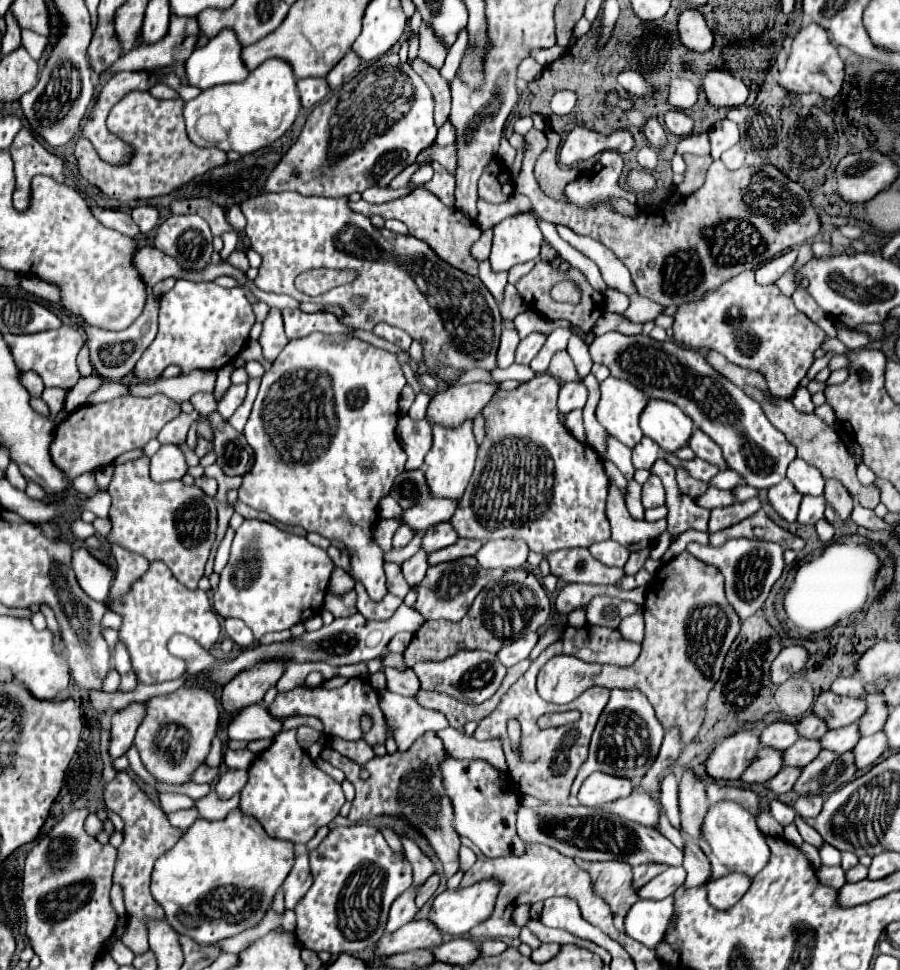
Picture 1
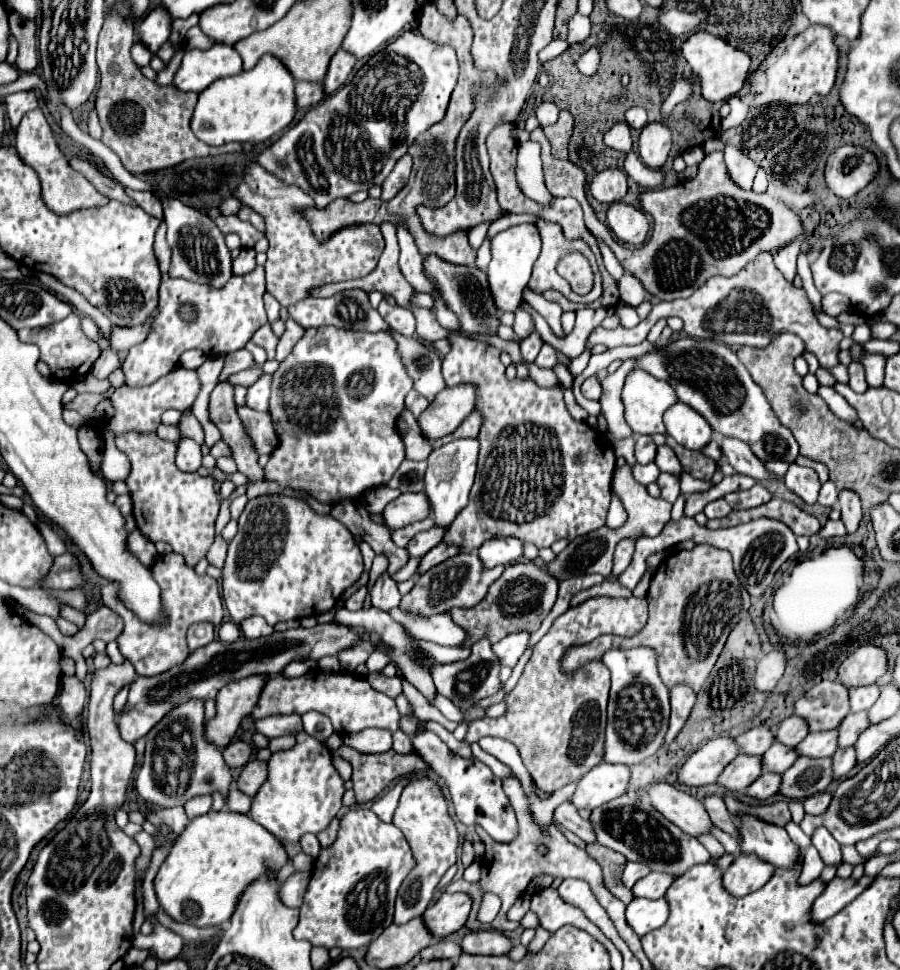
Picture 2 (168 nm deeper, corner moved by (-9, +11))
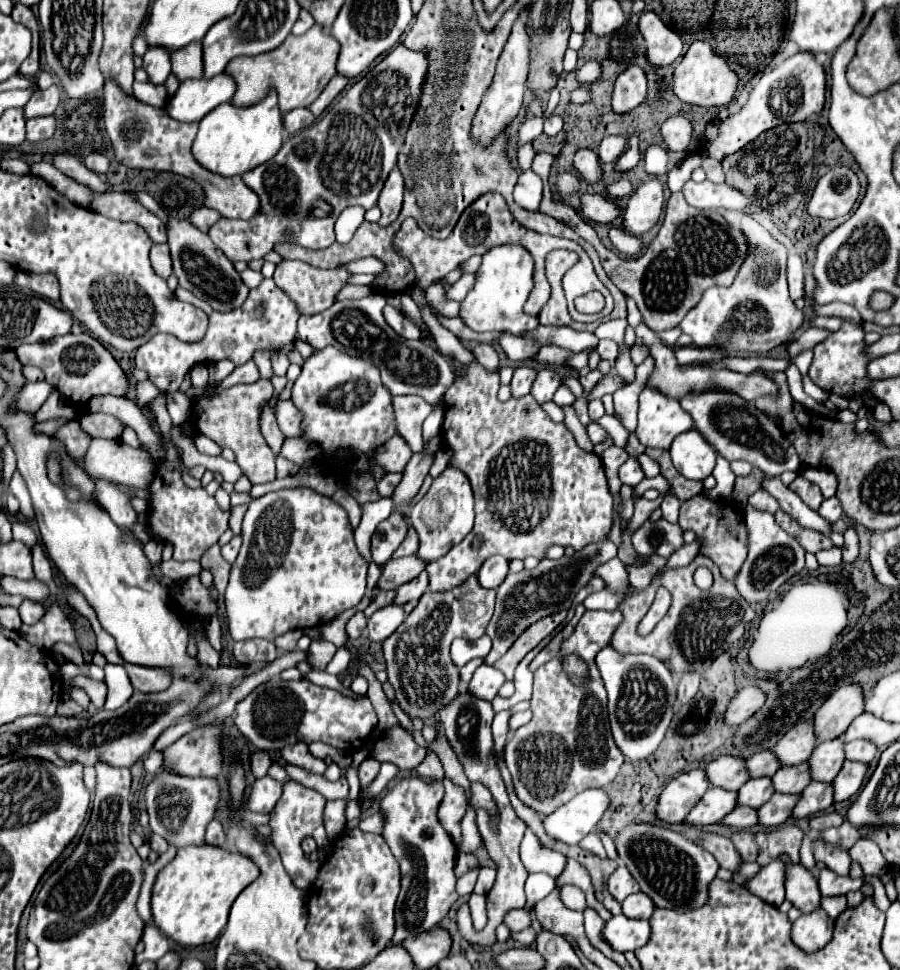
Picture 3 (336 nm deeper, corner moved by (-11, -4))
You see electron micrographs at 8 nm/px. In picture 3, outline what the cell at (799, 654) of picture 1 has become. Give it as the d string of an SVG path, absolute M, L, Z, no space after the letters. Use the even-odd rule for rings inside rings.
M759 687L739 689L737 695L727 705L723 723L729 725L729 727L737 727L743 721L747 721L763 703L765 703L765 693Z

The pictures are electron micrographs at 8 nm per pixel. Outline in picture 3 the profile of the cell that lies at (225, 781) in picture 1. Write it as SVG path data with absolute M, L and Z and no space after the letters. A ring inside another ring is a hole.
M265 775L255 781L247 807L255 813L271 813L275 809L275 803L281 799L281 795L283 795L283 783Z

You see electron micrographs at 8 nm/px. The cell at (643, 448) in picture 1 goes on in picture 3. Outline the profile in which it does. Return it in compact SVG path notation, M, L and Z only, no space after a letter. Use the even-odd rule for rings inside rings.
M629 457L629 459L619 467L619 479L621 479L623 485L635 487L643 477L645 477L645 475L643 475L643 471L641 471L641 467L639 467L639 463L637 463L635 457Z

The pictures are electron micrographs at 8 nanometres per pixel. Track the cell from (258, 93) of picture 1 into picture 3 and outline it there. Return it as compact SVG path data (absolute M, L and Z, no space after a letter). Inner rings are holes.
M271 91L267 99L253 107L239 109L233 107L231 103L225 103L211 111L207 119L201 119L199 133L193 141L193 157L207 171L219 173L223 177L235 177L269 161L279 151L281 143L283 143L283 113L277 107L275 91Z

